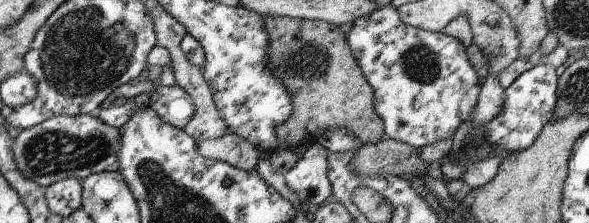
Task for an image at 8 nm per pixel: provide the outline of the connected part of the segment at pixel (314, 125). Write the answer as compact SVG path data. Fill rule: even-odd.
M264 16L269 31L267 67L275 73L291 93L293 115L288 123L303 123L302 127L278 128L279 141L291 149L298 144L310 145L319 141L328 128L346 128L364 144L377 144L384 138L385 129L375 105L375 93L366 81L364 71L353 56L347 37L338 25L322 20L307 21L288 16ZM298 93L302 93L302 113L298 112Z

